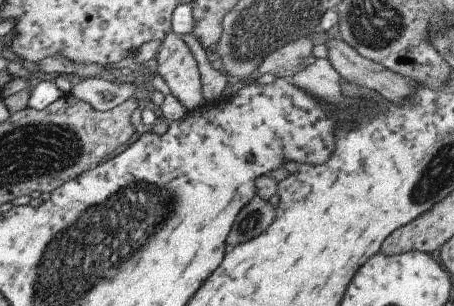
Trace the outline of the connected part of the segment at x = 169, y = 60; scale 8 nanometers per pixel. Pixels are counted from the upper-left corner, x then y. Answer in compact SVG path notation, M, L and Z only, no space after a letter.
M171 31L160 42L155 56L156 74L163 78L170 94L185 106L186 112L205 102L200 95L200 74L195 59L179 34L176 35Z

